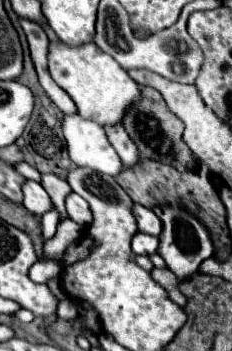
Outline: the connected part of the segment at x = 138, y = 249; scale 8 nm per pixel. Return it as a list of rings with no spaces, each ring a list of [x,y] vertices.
[[[136,232],[134,238],[132,238],[132,252],[134,254],[144,254],[144,256],[150,256],[158,250],[158,238],[150,236],[150,234],[142,234],[142,232]]]

